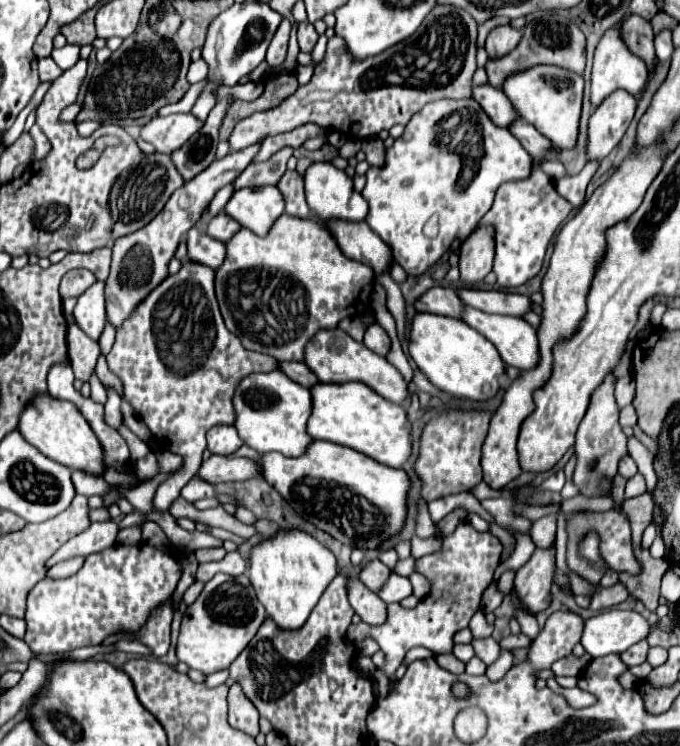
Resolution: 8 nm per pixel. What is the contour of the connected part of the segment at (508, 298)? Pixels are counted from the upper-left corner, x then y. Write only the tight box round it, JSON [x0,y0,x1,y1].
[458,290,530,316]

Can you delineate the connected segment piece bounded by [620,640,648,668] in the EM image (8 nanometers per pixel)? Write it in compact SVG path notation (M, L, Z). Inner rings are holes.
M642 640L642 644L634 644L634 648L628 648L620 658L628 668L632 668L646 662L646 652L648 652L648 642Z

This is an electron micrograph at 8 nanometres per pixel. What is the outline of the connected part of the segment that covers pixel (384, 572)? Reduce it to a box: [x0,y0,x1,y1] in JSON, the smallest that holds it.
[358,560,390,592]

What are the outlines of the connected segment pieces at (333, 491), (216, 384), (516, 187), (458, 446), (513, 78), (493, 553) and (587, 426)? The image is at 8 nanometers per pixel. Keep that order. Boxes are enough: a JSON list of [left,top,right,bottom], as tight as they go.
[[258,440,410,550],[106,260,278,510],[482,168,570,288],[414,410,490,502],[502,64,584,148],[348,522,502,676],[572,374,628,498]]

